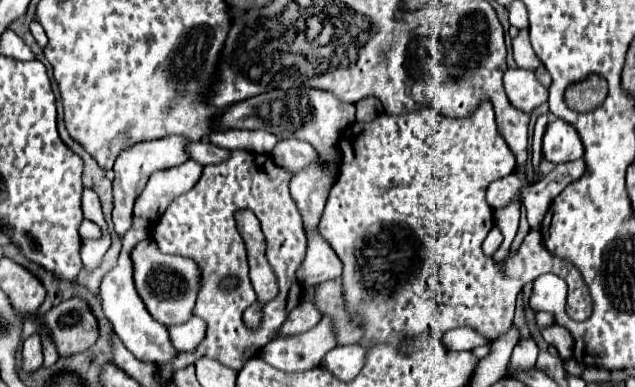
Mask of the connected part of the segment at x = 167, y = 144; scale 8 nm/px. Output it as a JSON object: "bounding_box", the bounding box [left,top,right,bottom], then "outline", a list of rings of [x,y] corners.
{"bounding_box":[113,137,189,235],"outline":[[[163,137],[163,139],[155,139],[155,141],[147,141],[147,143],[137,143],[135,147],[129,147],[127,151],[121,151],[121,155],[117,157],[115,167],[113,167],[113,171],[115,171],[113,223],[115,223],[115,231],[119,235],[125,235],[125,231],[131,227],[135,199],[143,191],[151,173],[155,173],[159,169],[171,169],[171,167],[177,167],[177,165],[185,163],[189,159],[187,145],[189,145],[189,139],[185,139],[185,137]]]}

